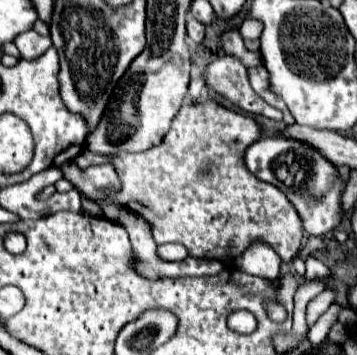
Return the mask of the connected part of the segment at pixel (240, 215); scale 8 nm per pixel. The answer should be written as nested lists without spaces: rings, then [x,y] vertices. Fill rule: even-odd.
[[[207,100],[205,104],[187,102],[173,120],[169,134],[157,148],[139,154],[121,152],[111,156],[111,164],[115,166],[117,176],[121,180],[121,190],[109,196],[107,202],[123,206],[145,218],[151,226],[157,244],[181,242],[195,258],[219,260],[225,256],[237,256],[251,242],[263,240],[273,246],[273,250],[281,256],[283,262],[291,262],[301,248],[301,220],[293,204],[279,188],[261,182],[245,166],[243,150],[249,148],[257,138],[261,138],[261,128],[251,116],[237,114],[213,100]],[[205,168],[209,170],[209,174],[201,174],[201,170]]]

